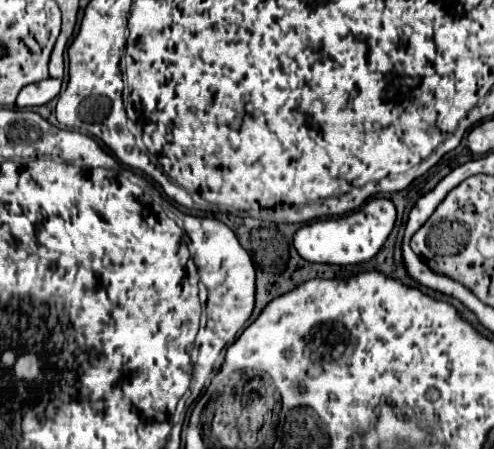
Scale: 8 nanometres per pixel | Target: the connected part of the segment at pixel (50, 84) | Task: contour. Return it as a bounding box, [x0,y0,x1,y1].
[16,79,62,107]

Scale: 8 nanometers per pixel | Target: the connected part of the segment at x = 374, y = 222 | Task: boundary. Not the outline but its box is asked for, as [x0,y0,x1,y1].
[294,199,396,265]

